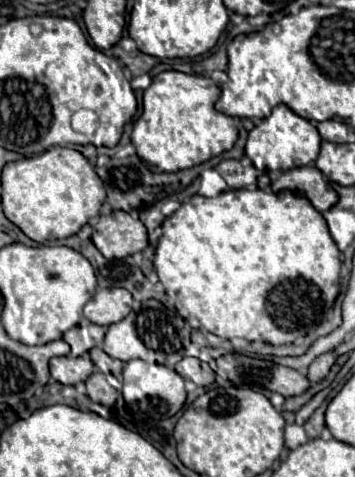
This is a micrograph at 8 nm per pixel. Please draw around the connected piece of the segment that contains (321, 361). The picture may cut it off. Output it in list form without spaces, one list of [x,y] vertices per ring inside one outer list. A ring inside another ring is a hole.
[[[325,352],[325,354],[317,356],[317,358],[311,362],[309,372],[307,372],[309,382],[311,382],[311,384],[321,382],[321,380],[323,380],[323,378],[329,374],[331,366],[335,364],[335,360],[337,360],[337,354],[335,354],[335,352]]]

